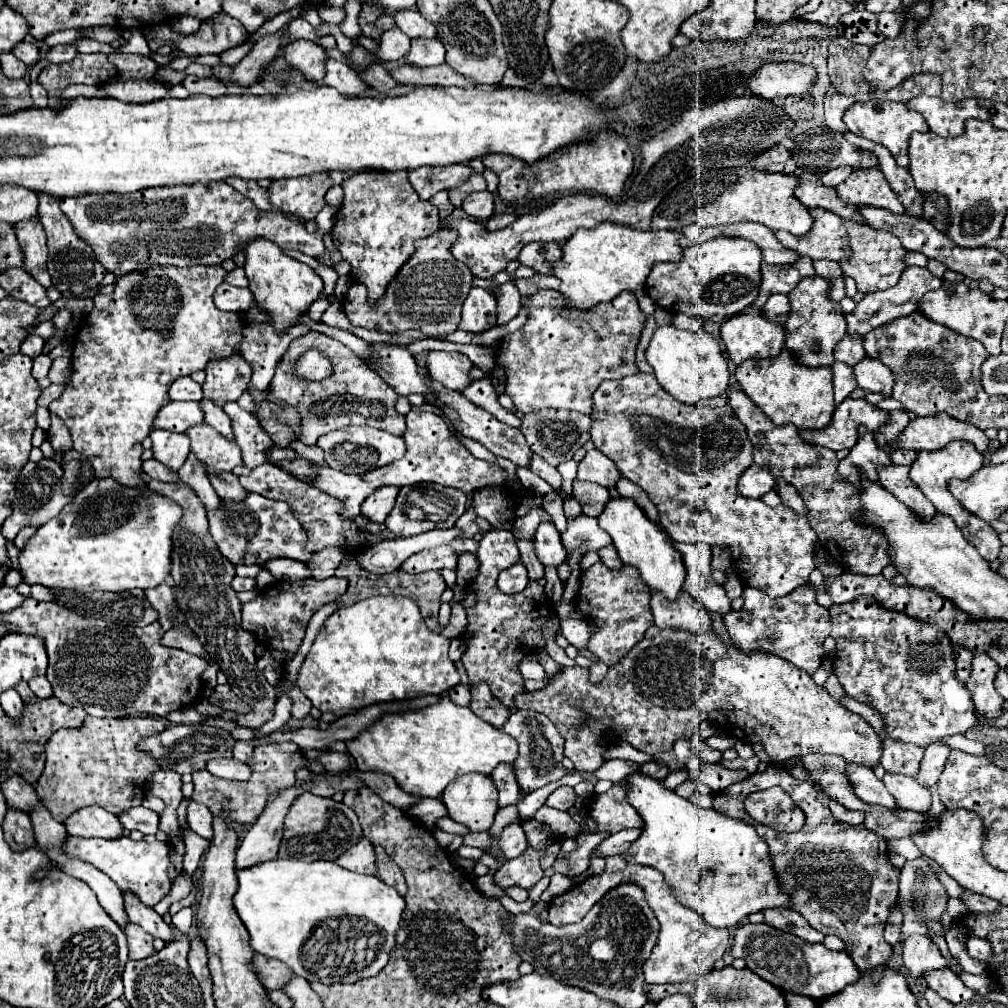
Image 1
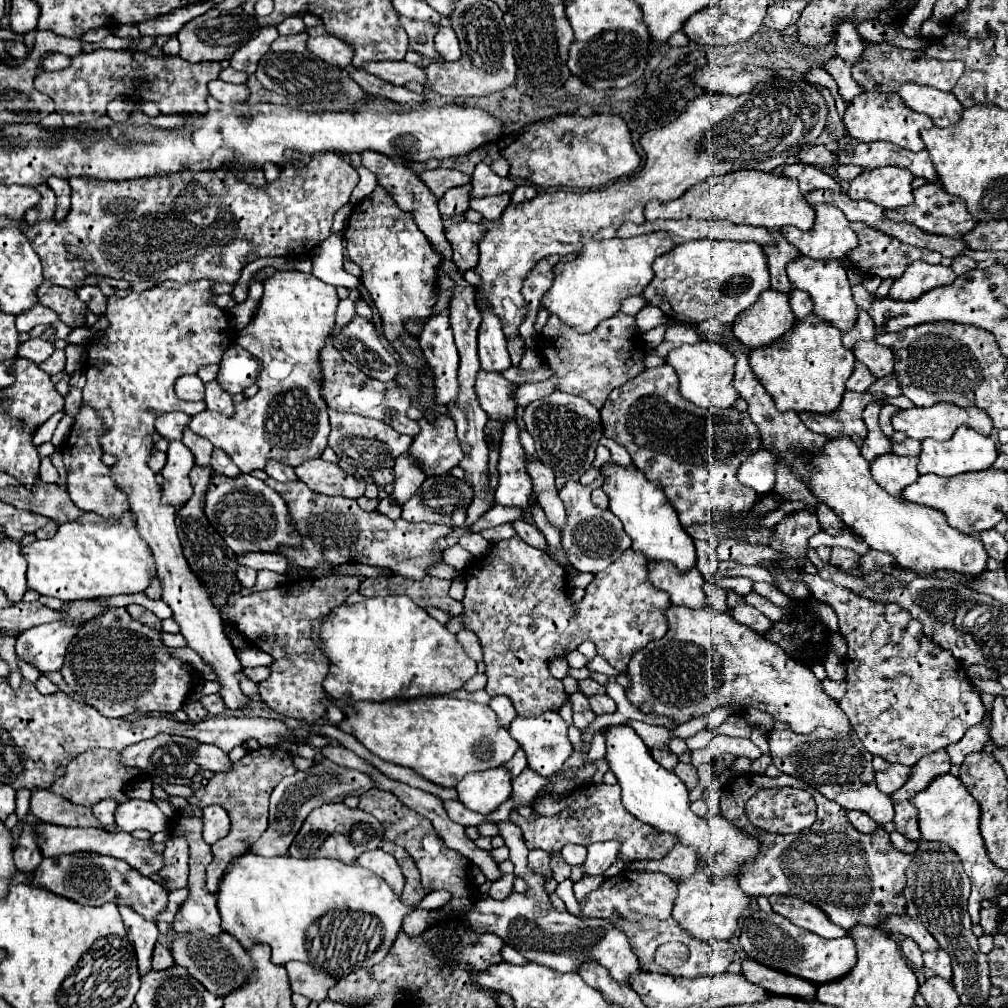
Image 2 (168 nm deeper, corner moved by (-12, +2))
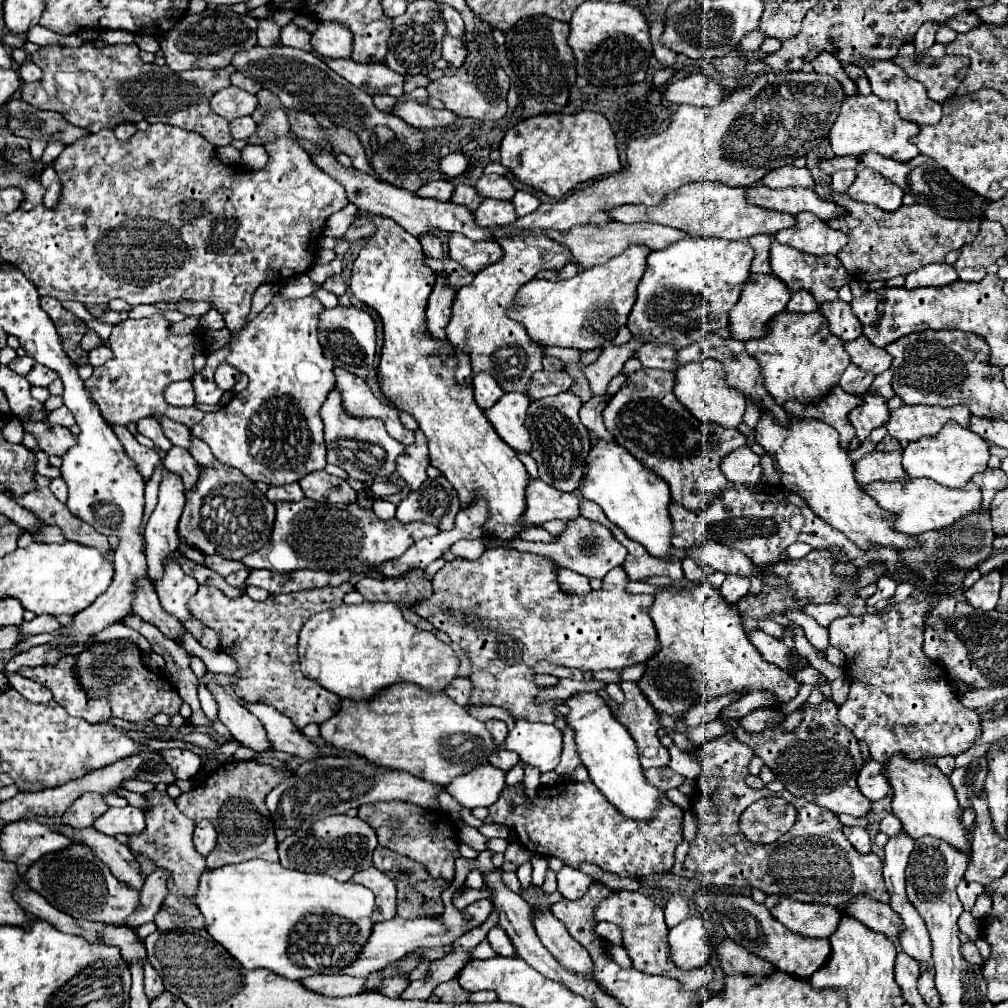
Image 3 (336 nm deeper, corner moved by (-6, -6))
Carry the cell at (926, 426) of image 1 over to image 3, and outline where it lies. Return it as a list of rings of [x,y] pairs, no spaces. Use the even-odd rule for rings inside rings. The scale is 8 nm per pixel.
[[[901,406],[897,410],[891,412],[889,422],[885,424],[889,436],[897,438],[899,442],[915,442],[917,438],[925,438],[925,436],[937,436],[941,432],[941,428],[949,422],[955,420],[957,424],[961,424],[963,428],[969,428],[971,422],[971,412],[967,406],[951,406],[951,408],[941,408],[941,406]]]

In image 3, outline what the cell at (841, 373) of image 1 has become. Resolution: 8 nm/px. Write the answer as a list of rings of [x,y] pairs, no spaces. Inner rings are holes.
[[[849,364],[847,370],[845,370],[843,376],[841,376],[839,386],[841,386],[845,392],[849,392],[849,394],[861,396],[861,394],[865,394],[865,392],[869,390],[873,378],[875,378],[873,374],[865,374],[863,370],[857,370],[857,366]]]

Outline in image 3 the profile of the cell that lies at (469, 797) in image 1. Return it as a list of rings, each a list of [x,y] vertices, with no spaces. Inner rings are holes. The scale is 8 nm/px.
[[[479,766],[461,778],[455,778],[445,790],[465,808],[473,810],[479,806],[491,806],[499,800],[505,788],[505,772],[495,766]]]

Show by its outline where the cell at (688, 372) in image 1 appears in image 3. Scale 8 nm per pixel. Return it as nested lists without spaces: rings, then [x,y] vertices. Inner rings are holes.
[[[707,358],[703,362],[689,362],[683,364],[675,370],[675,396],[677,400],[693,412],[699,420],[705,422],[717,422],[721,426],[737,428],[743,422],[743,412],[745,412],[745,398],[739,396],[735,390],[727,388],[725,384],[725,372],[721,368],[721,362]]]

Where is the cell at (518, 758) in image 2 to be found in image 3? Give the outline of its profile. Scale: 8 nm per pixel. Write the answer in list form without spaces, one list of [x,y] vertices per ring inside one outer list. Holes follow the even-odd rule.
[[[497,748],[497,754],[493,754],[493,758],[489,758],[489,762],[495,768],[501,768],[503,772],[509,772],[513,766],[519,764],[519,754],[517,752],[509,752],[505,748]]]

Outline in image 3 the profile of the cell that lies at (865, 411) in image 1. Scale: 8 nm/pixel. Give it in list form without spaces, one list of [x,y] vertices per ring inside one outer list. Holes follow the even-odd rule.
[[[837,386],[837,390],[833,390],[833,394],[829,394],[825,402],[821,402],[821,406],[797,406],[797,402],[787,402],[783,408],[791,418],[797,418],[797,420],[815,418],[833,426],[841,436],[839,438],[841,446],[847,448],[849,442],[855,438],[855,428],[849,422],[849,412],[861,402],[863,400],[859,396],[853,396]]]

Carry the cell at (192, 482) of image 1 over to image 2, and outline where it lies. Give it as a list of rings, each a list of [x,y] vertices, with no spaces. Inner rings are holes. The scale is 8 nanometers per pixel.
[[[189,428],[183,430],[183,440],[181,440],[195,456],[195,462],[201,466],[209,466],[211,460],[211,452],[213,452],[213,444],[207,438],[197,436],[195,432],[191,432]]]

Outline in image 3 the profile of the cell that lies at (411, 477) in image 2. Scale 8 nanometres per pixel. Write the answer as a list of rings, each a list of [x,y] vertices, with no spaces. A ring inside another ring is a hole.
[[[417,430],[415,432],[415,442],[411,446],[407,446],[403,450],[403,454],[397,458],[397,474],[407,484],[409,492],[417,490],[427,480],[427,474],[425,474],[427,466],[429,466],[429,450],[427,450],[427,442],[425,442],[425,434],[421,434],[421,430]]]

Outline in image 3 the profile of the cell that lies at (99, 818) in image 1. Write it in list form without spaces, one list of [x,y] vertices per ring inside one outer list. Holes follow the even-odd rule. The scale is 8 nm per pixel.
[[[83,794],[79,796],[73,806],[69,806],[69,810],[63,814],[63,822],[69,826],[77,826],[77,828],[85,828],[85,826],[93,826],[93,822],[105,814],[109,810],[107,802],[103,800],[103,794]]]

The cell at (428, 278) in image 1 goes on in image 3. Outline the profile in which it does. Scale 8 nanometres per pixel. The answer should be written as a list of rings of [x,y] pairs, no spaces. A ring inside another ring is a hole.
[[[451,234],[449,258],[469,272],[479,272],[501,258],[501,248],[493,240],[469,240],[463,234]]]

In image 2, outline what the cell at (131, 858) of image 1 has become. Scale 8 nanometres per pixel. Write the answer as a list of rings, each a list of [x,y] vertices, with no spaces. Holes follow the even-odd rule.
[[[39,822],[39,850],[43,850],[43,856],[61,856],[61,854],[73,854],[73,852],[97,852],[97,854],[109,854],[113,858],[125,860],[131,868],[139,870],[145,876],[151,876],[163,868],[163,856],[155,854],[149,846],[151,842],[135,840],[127,832],[107,832],[107,830],[95,830],[95,828],[63,828],[57,824],[45,824]]]

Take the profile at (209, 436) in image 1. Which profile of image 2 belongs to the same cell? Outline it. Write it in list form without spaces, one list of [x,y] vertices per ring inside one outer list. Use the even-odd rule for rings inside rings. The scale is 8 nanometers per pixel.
[[[297,270],[277,272],[263,282],[265,294],[255,318],[245,326],[235,342],[249,350],[261,364],[259,392],[249,402],[235,406],[233,418],[205,410],[191,418],[189,428],[225,450],[241,472],[263,470],[271,458],[295,468],[311,458],[319,458],[327,448],[329,416],[321,396],[323,374],[319,370],[319,350],[335,326],[337,292],[313,274]]]

